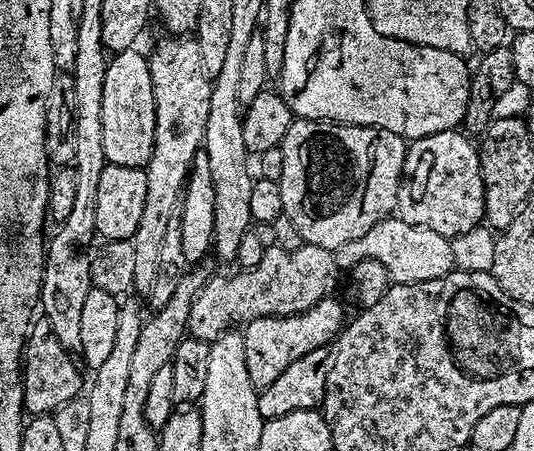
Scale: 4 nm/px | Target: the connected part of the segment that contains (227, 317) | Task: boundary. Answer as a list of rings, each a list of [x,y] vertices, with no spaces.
[[[304,243],[297,250],[285,250],[278,246],[264,247],[261,262],[257,262],[257,266],[235,270],[232,276],[212,275],[205,286],[201,286],[201,294],[197,294],[197,298],[193,298],[193,306],[189,306],[187,335],[210,342],[232,326],[246,325],[249,320],[266,316],[292,316],[304,312],[318,300],[326,300],[334,293],[331,291],[335,288],[335,275],[335,253],[330,248]]]

